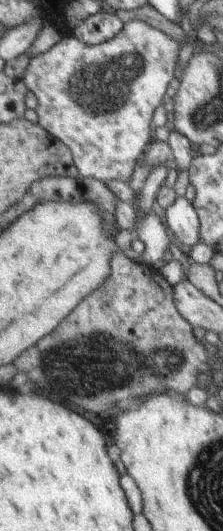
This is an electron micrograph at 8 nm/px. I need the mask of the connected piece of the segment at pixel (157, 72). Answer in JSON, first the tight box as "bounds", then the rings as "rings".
{"bounds":[23,20,181,182],"rings":[[[133,20],[123,24],[122,30],[110,40],[100,43],[99,45],[87,45],[70,33],[66,33],[62,36],[61,40],[55,43],[47,52],[40,53],[29,60],[29,65],[23,74],[23,82],[27,90],[30,90],[36,100],[39,102],[35,111],[38,115],[38,124],[48,132],[54,139],[60,140],[66,147],[72,151],[73,162],[76,163],[78,175],[82,177],[90,176],[90,178],[97,178],[100,182],[106,182],[106,180],[120,180],[120,182],[129,182],[132,178],[133,172],[137,167],[136,162],[138,158],[144,156],[146,148],[152,141],[152,128],[150,128],[150,122],[152,122],[152,114],[154,110],[162,103],[165,90],[168,90],[170,86],[169,82],[178,75],[178,55],[181,50],[180,44],[175,39],[172,39],[169,35],[160,31],[158,28],[148,25],[145,21]]]}

